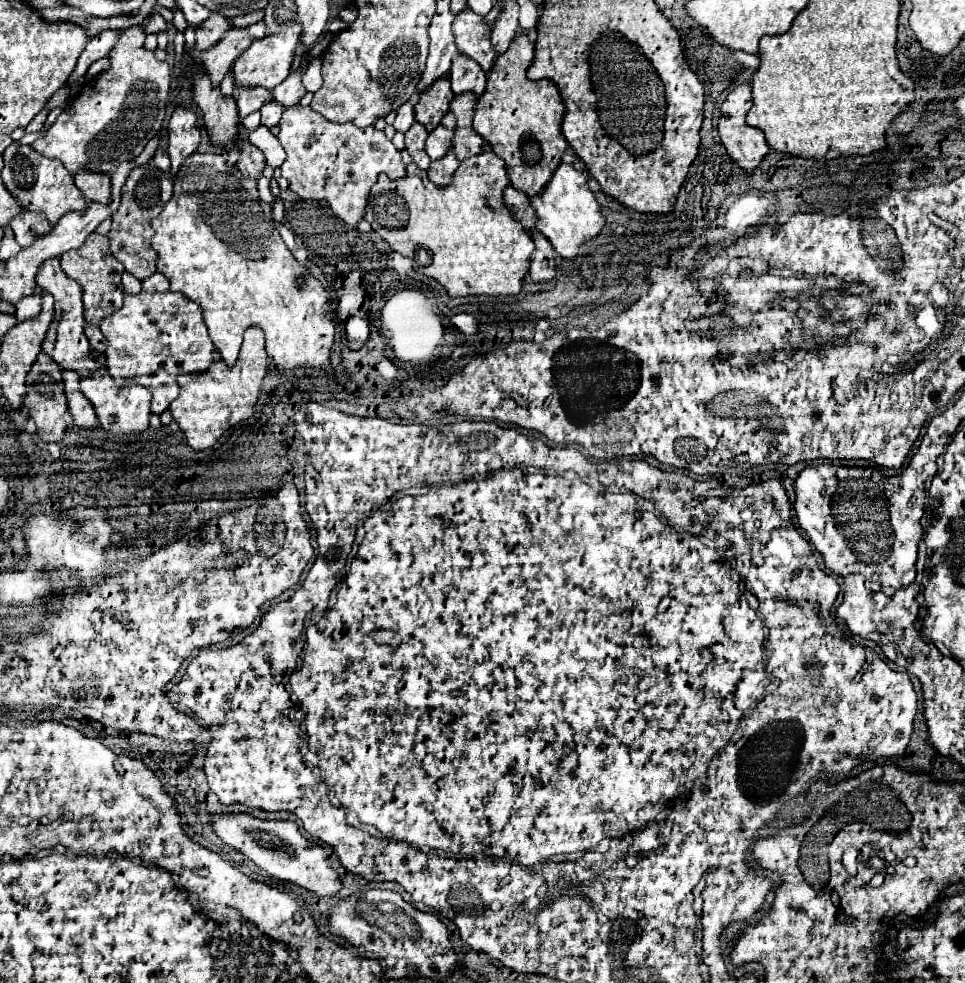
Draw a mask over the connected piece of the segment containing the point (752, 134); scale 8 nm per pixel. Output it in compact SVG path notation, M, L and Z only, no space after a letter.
M744 82L740 88L734 88L732 92L728 92L726 100L720 104L720 120L718 120L718 134L722 138L722 144L726 146L726 152L746 172L752 172L760 164L760 160L770 152L764 140L764 132L760 128L746 124L746 114L750 106L752 106L752 86L750 82Z

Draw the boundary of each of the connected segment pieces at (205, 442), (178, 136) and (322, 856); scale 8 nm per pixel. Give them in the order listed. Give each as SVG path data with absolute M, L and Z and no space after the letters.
M250 326L244 332L240 356L234 366L226 366L224 360L216 360L206 372L186 376L180 374L176 378L180 386L180 396L172 400L170 412L178 422L178 426L182 428L190 448L194 450L210 448L222 436L224 430L250 418L254 414L254 404L258 400L260 384L266 372L268 372L268 356L264 350L264 332L262 328Z
M174 106L174 112L168 122L168 154L172 160L172 174L178 172L180 164L196 152L200 144L200 130L198 130L198 116L184 108L184 106Z
M230 812L230 814L210 814L210 826L228 846L240 850L246 858L250 858L258 868L266 870L270 876L294 882L304 886L306 890L316 892L318 896L330 898L340 890L338 874L330 868L330 856L326 850L310 840L306 840L298 824L292 820L262 820L248 812Z

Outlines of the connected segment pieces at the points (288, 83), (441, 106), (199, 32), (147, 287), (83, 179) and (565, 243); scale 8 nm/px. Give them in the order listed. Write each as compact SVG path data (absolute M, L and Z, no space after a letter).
M298 68L296 72L292 72L286 80L282 80L274 90L272 96L276 102L280 102L282 106L294 106L298 104L298 100L306 94L306 88L302 84L302 68Z
M440 76L438 80L432 82L432 86L428 90L420 92L418 96L420 96L420 100L414 106L416 120L420 124L424 124L426 130L430 132L440 122L440 116L444 116L444 112L448 112L448 104L454 96L454 92L450 90L450 78Z
M212 14L196 28L196 50L208 50L212 44L216 44L216 40L220 40L220 36L224 36L228 26L230 24L224 16Z
M154 274L154 276L148 276L144 282L142 282L142 290L144 292L166 292L168 290L168 280L162 276L162 274Z
M78 170L74 174L74 182L84 192L86 200L94 200L102 204L110 200L110 176L108 174Z
M560 162L540 194L530 196L530 206L536 212L536 230L550 240L562 258L574 258L578 254L578 246L600 234L604 226L604 216L600 214L600 206L592 190L586 186L586 176L566 162Z

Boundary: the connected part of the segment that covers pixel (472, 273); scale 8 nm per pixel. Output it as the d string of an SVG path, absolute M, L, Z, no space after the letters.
M492 152L470 156L454 172L448 186L436 186L428 178L426 170L420 170L414 164L408 164L406 170L408 174L400 180L390 180L386 174L378 176L366 204L366 220L370 226L390 244L394 252L412 258L416 272L438 280L450 296L518 294L534 252L534 242L528 230L514 220L502 200L502 192L508 186L504 162Z

